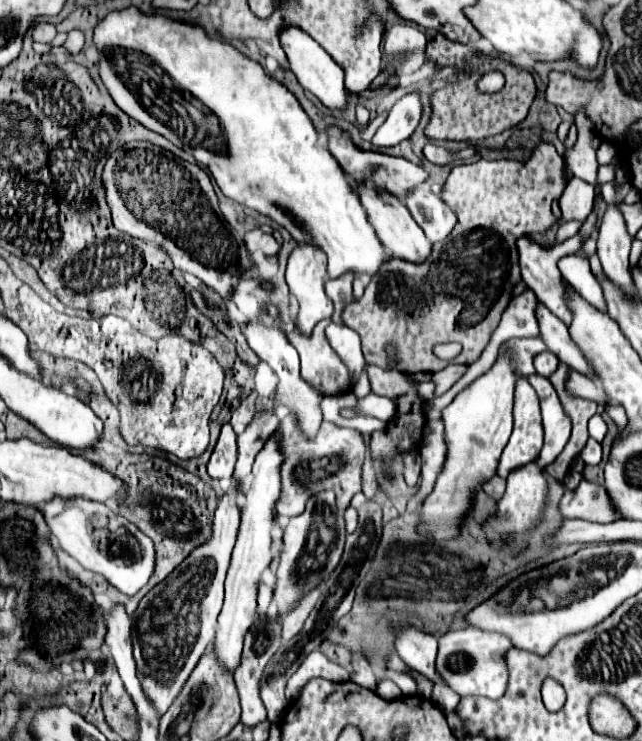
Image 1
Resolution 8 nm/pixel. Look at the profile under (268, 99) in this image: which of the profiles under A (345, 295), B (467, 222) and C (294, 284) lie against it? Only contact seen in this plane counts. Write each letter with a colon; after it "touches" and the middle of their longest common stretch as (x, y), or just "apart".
A: touches (341, 274)
B: touches (381, 267)
C: touches (322, 252)

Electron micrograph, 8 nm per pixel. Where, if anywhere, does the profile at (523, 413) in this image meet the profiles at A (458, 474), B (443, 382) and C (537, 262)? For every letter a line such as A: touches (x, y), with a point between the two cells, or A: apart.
A: touches (512, 427)
B: apart
C: apart

